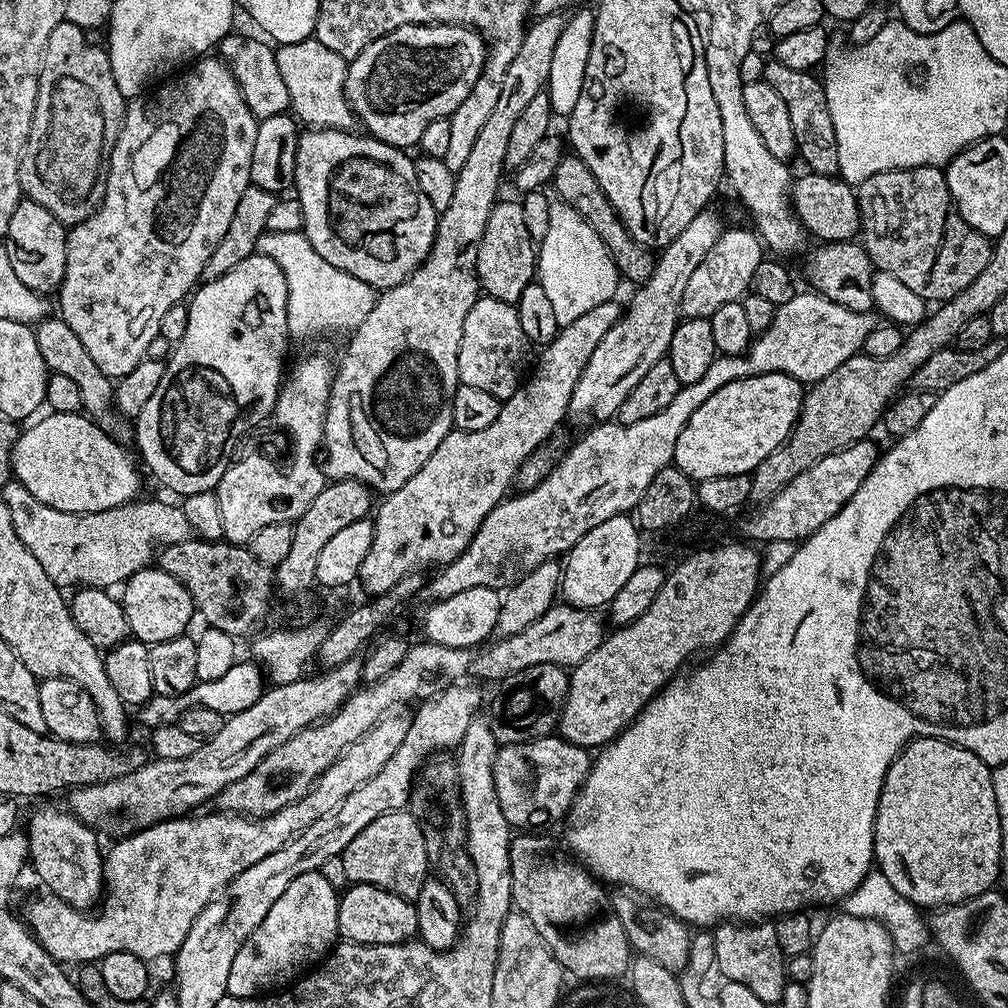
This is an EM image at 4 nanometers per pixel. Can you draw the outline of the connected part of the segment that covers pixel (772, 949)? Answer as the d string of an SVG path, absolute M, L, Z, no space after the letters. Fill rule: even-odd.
M725 922L715 925L714 954L718 958L718 970L734 982L742 982L750 994L762 998L769 1006L779 1005L782 990L788 985L788 966L778 946L778 934L772 922Z

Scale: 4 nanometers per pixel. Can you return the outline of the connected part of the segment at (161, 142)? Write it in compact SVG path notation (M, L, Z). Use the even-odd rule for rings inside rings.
M212 58L195 61L187 70L161 83L155 90L127 101L122 130L110 154L108 185L104 201L101 202L97 212L90 214L90 218L67 229L66 274L58 289L58 297L60 296L58 315L66 322L66 326L70 326L70 330L74 330L74 334L78 334L82 346L86 346L86 351L90 353L90 358L94 358L102 374L113 378L128 376L130 370L134 370L134 366L138 366L140 361L147 357L147 347L155 336L160 334L162 318L166 315L166 310L170 310L170 306L181 303L201 283L206 262L210 262L210 254L214 254L214 246L218 246L218 242L226 238L226 230L230 230L230 218L234 218L234 210L238 210L238 202L242 202L242 190L246 190L252 182L250 158L254 158L254 138L258 123L256 115L252 113L250 106L246 106L246 98L242 98L242 90L238 86L236 75L227 63L220 58L208 59Z

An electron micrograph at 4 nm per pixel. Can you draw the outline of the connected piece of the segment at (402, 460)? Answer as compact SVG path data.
M557 14L533 19L527 25L522 46L518 46L518 54L514 54L514 62L510 62L506 70L498 103L486 118L462 170L455 172L454 199L444 212L439 213L430 254L401 284L383 289L370 314L366 314L364 321L351 333L352 341L344 357L338 360L332 378L330 402L324 419L322 452L328 455L324 468L328 471L329 481L357 480L376 494L398 490L402 482L410 482L410 478L422 470L426 458L430 458L430 454L438 450L442 438L453 431L452 403L460 384L458 346L462 346L462 326L466 326L466 314L470 314L470 306L474 306L482 292L480 279L476 276L478 246L482 246L490 210L501 195L500 175L506 172L504 163L510 133L514 131L522 109L531 102L534 94L545 91L548 85L554 46L562 35L565 21L563 15Z

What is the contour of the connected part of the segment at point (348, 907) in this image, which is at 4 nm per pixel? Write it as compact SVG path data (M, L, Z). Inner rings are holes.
M349 884L339 897L338 926L345 941L354 944L403 944L417 935L418 914L411 900L369 884Z

